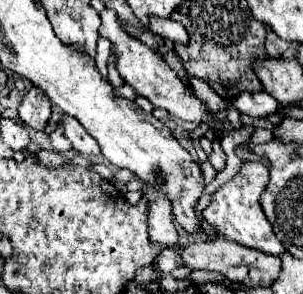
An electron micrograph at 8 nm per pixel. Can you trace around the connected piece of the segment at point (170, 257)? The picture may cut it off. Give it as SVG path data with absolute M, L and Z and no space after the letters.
M173 247L163 249L163 251L157 255L155 261L159 261L159 269L163 269L163 273L171 273L173 269L177 269L177 267L183 265L183 263L181 263L181 251L179 251L179 249L173 249Z

